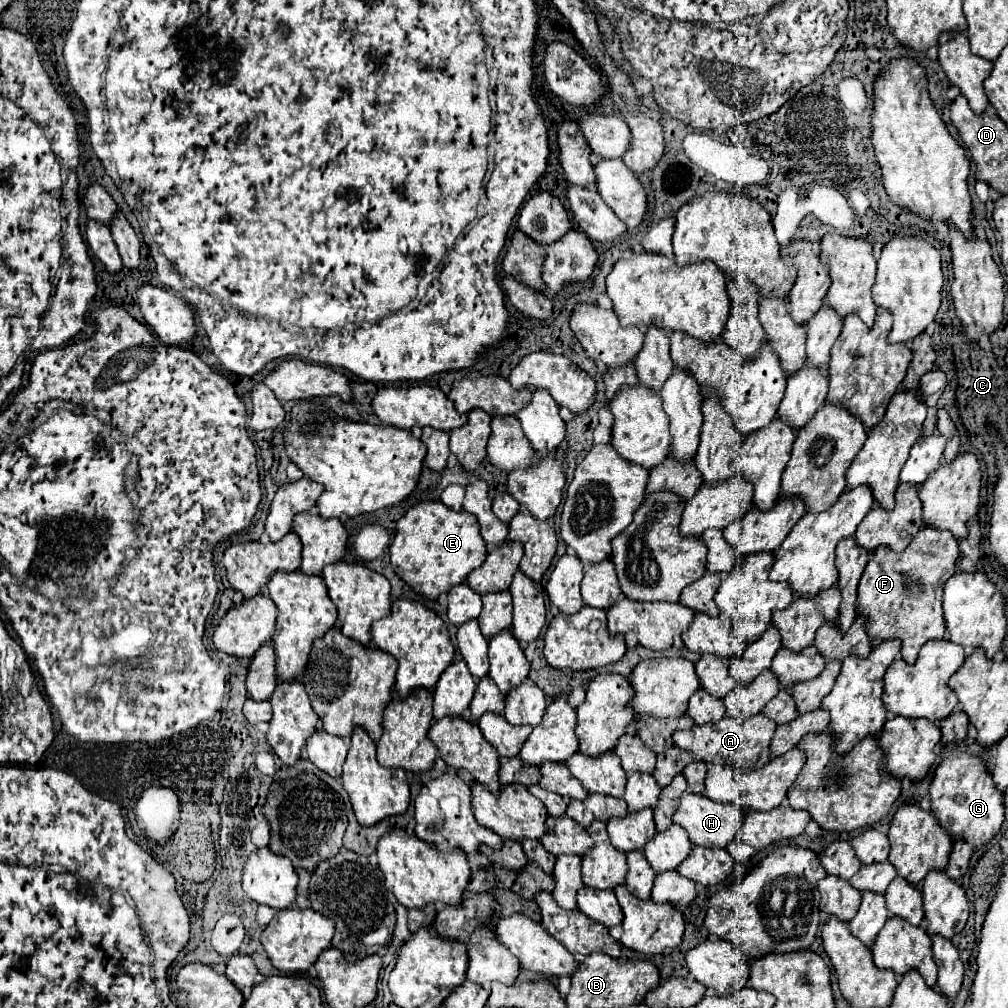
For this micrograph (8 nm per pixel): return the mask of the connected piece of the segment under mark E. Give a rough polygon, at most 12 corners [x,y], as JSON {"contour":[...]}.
{"contour":[[420,501],[390,563],[436,599],[480,567],[476,515]]}

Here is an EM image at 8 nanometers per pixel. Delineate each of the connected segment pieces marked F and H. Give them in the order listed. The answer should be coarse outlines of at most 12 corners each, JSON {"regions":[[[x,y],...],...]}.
{"regions":[[[928,525],[904,551],[872,553],[858,611],[874,645],[914,663],[944,637],[942,583],[956,537]],[[686,791],[674,823],[696,845],[728,847],[744,821],[736,803]]]}

